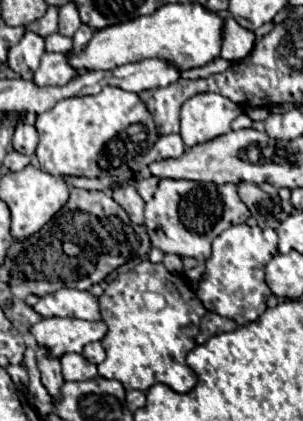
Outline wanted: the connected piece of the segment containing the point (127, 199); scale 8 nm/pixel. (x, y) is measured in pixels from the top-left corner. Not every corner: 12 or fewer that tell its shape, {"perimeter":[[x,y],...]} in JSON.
{"perimeter":[[134,184],[114,190],[114,200],[130,214],[144,224],[144,200]]}

